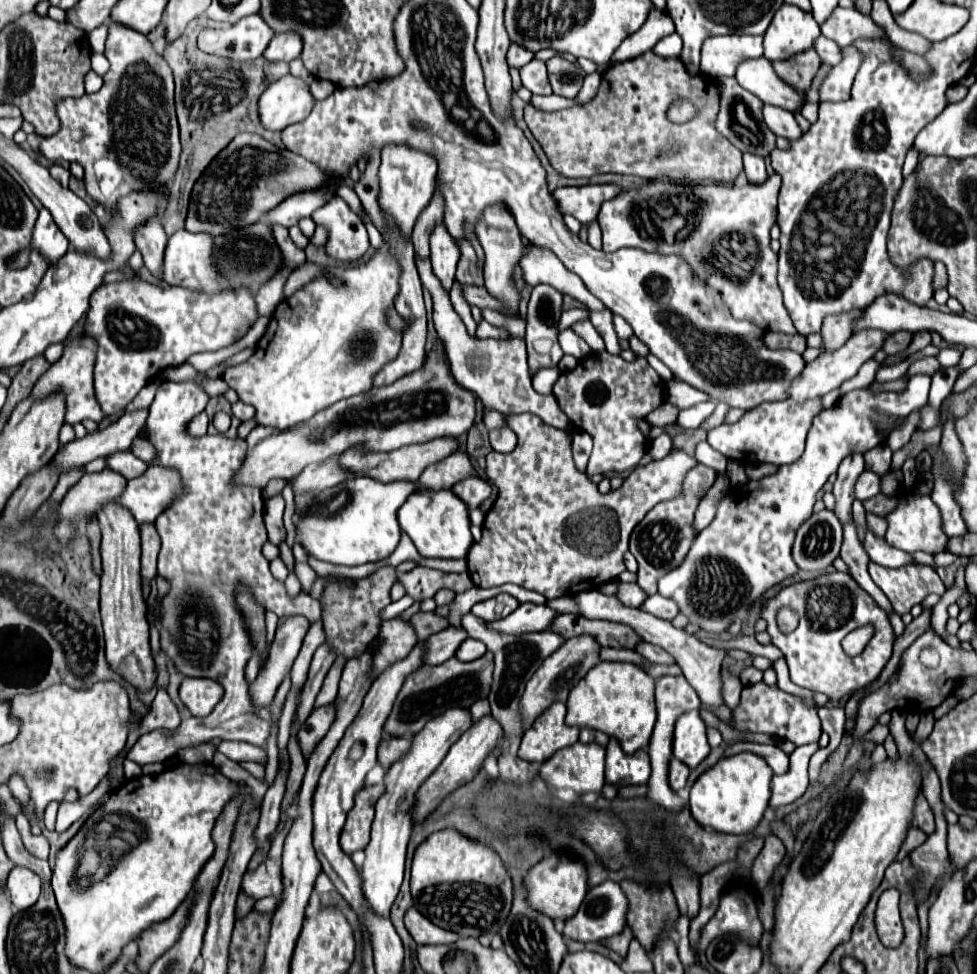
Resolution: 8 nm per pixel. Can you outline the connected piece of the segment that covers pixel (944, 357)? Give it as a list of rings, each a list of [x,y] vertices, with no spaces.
[[[942,348],[940,350],[940,354],[936,356],[938,358],[938,362],[940,362],[940,366],[942,368],[946,368],[946,366],[956,366],[958,364],[958,360],[960,360],[960,350],[954,350],[954,348]]]

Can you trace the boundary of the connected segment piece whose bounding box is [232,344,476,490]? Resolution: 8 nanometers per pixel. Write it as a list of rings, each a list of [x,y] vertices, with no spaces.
[[[438,344],[428,354],[422,370],[408,374],[390,386],[372,388],[366,394],[346,398],[346,402],[336,402],[334,406],[314,414],[314,418],[288,430],[256,426],[246,438],[246,460],[234,474],[232,484],[264,490],[274,478],[292,480],[308,464],[340,456],[354,446],[362,446],[366,452],[390,452],[408,444],[466,434],[476,416],[474,396],[462,386],[456,386],[442,354],[444,348]]]

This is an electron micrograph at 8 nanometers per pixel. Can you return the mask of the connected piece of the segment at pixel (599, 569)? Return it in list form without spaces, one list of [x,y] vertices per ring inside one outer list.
[[[532,414],[508,416],[510,428],[518,436],[518,446],[510,454],[490,452],[486,456],[486,474],[492,480],[500,494],[486,514],[482,540],[476,542],[466,560],[468,574],[478,588],[492,588],[506,582],[524,586],[528,590],[540,592],[542,596],[560,598],[576,594],[582,590],[596,590],[606,582],[618,578],[626,570],[624,554],[628,552],[628,538],[634,526],[662,500],[674,498],[682,490],[682,478],[686,470],[694,468],[698,462],[682,450],[672,450],[666,458],[638,466],[616,492],[600,494],[598,486],[576,468],[572,458],[572,440],[564,430],[554,430]]]

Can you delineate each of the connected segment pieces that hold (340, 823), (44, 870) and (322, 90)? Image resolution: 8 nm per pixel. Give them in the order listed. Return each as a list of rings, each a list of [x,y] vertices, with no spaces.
[[[414,648],[402,662],[394,662],[394,666],[386,668],[384,674],[372,682],[372,686],[364,698],[362,710],[358,712],[354,722],[348,726],[344,738],[340,740],[340,744],[332,752],[330,760],[326,762],[322,774],[320,774],[314,798],[312,798],[316,856],[322,864],[324,874],[332,880],[334,888],[348,900],[348,904],[352,906],[354,912],[358,912],[358,906],[362,906],[362,878],[360,878],[356,866],[352,864],[350,856],[342,852],[338,838],[344,828],[346,816],[354,806],[356,792],[364,788],[368,770],[376,766],[376,748],[382,738],[382,722],[386,720],[386,714],[390,714],[390,706],[394,704],[394,698],[402,686],[402,680],[406,678],[406,674],[414,672],[420,664],[422,664],[422,650]]]
[[[8,816],[6,820],[2,820],[2,842],[4,842],[4,850],[8,854],[8,858],[16,864],[16,866],[26,866],[34,872],[38,872],[38,876],[42,878],[42,886],[46,886],[46,882],[50,882],[52,876],[52,868],[48,864],[48,860],[40,860],[36,856],[32,856],[24,844],[22,844],[22,836],[16,828],[16,822],[12,816]]]
[[[314,80],[310,84],[310,92],[314,94],[316,100],[323,100],[334,92],[334,84],[332,82],[318,82],[318,80]]]

